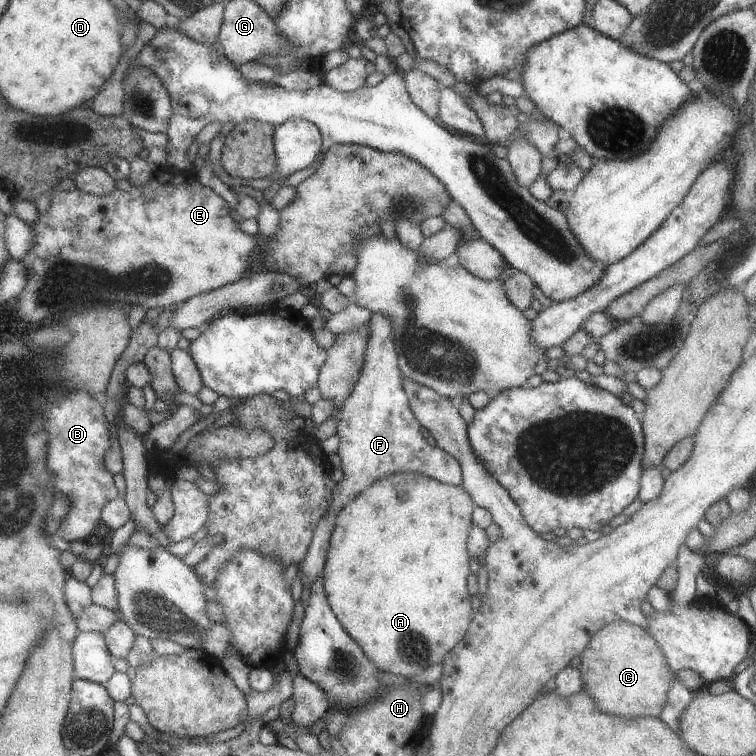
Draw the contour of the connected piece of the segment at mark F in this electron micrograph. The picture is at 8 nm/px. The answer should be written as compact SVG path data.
M372 314L369 318L369 340L365 348L365 360L361 374L355 382L347 400L341 404L335 435L338 439L336 454L340 460L341 480L331 490L331 500L327 502L327 512L315 524L311 544L307 548L298 570L301 572L301 583L311 582L322 574L327 556L328 542L331 536L331 524L335 522L337 512L367 488L375 480L381 480L389 474L419 474L425 478L437 480L439 484L458 486L461 484L461 470L458 463L449 454L437 446L429 446L419 422L409 410L407 394L403 392L397 356L393 348L393 330L387 316Z

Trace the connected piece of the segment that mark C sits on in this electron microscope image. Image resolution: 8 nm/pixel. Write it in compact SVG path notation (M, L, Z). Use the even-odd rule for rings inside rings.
M615 620L595 632L576 657L575 664L581 678L581 690L595 702L601 714L631 719L641 716L657 717L665 706L665 692L673 681L653 638L639 626Z

